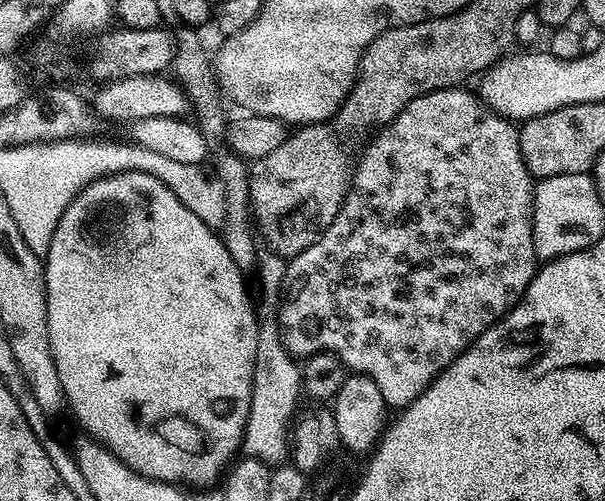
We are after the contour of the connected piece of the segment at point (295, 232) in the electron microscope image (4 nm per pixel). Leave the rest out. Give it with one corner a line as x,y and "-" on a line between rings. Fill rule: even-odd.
327,122
297,126
288,139
282,141
278,149
274,149
274,153
266,153
266,157
251,160
248,168
251,214
259,238
264,238
268,242
265,243
267,248
279,255
300,255
310,245
314,245
321,233
332,224
334,217
338,217
344,198
348,196
354,171
350,163
348,167
348,155
344,152
339,137
328,126

